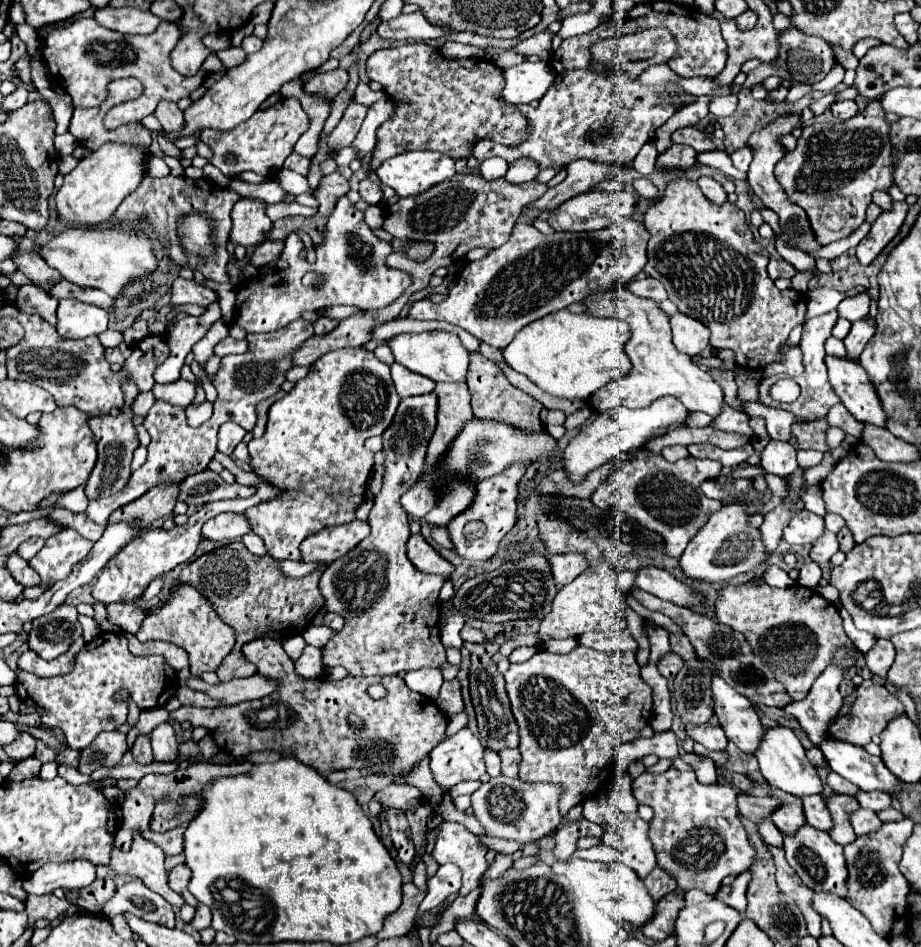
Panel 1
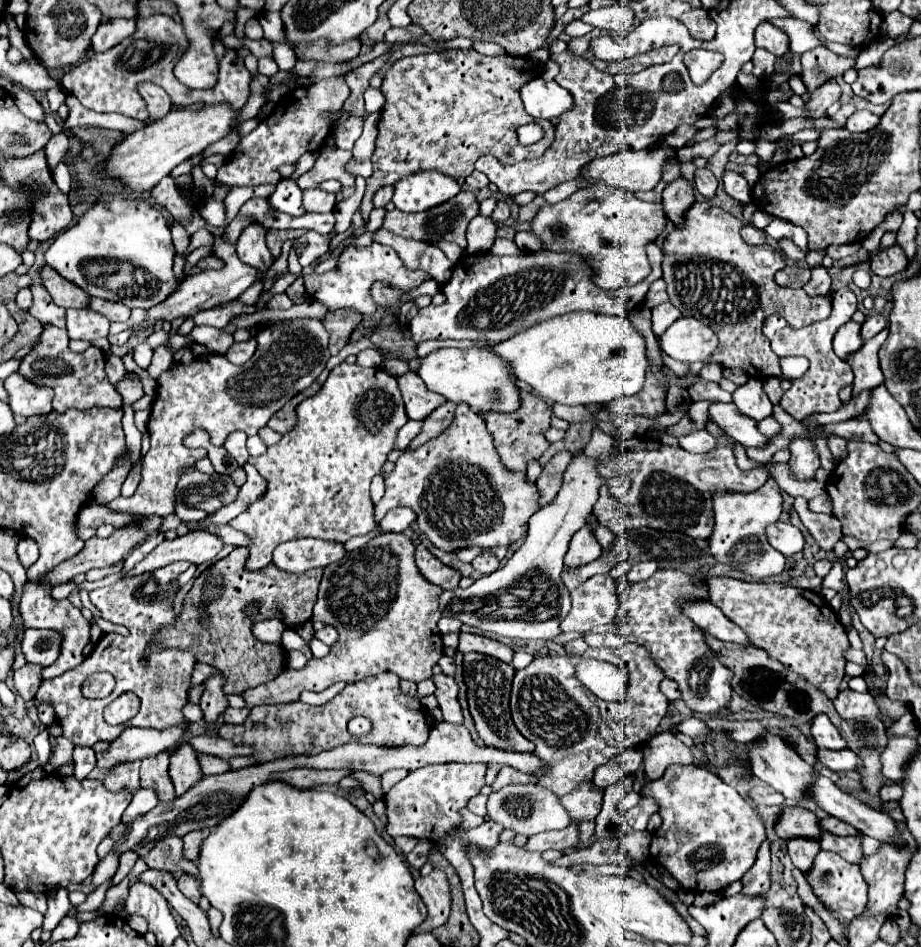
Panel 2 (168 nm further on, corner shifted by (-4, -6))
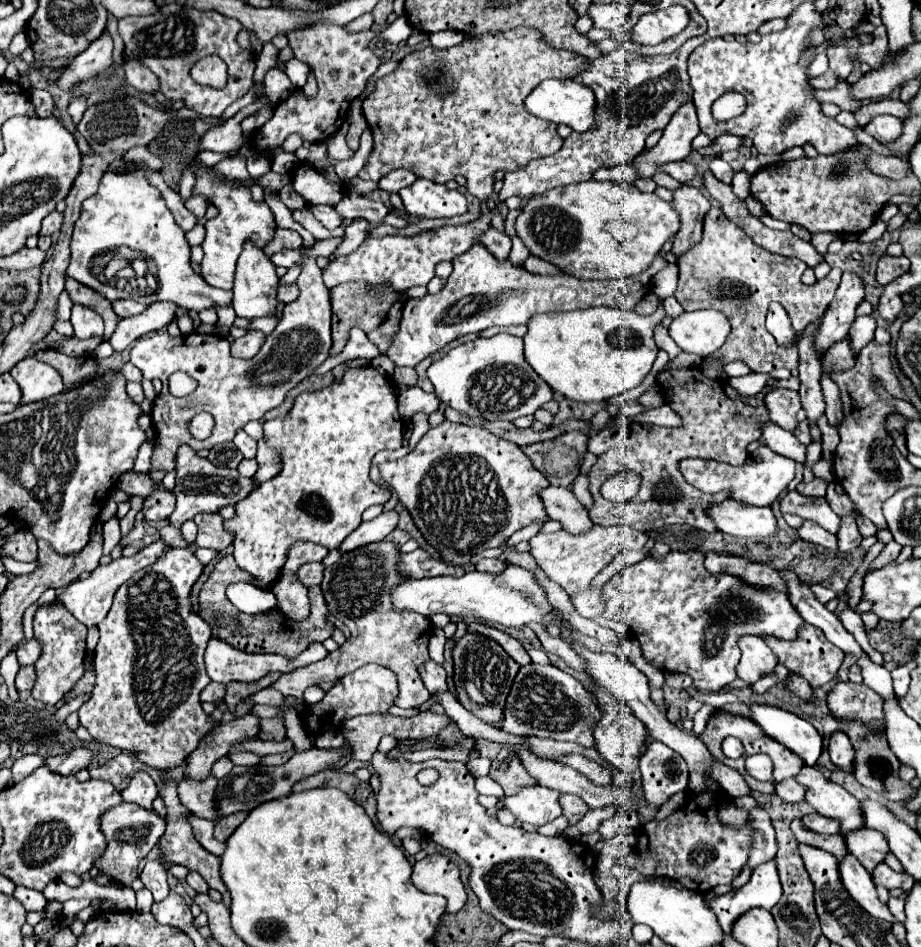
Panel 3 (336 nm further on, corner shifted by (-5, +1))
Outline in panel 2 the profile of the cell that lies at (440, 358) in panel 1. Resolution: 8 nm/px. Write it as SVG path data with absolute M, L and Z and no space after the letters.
M435 349L421 357L417 375L425 381L427 389L443 395L453 403L467 403L473 411L515 411L519 407L519 389L509 379L511 367L497 355L485 349Z

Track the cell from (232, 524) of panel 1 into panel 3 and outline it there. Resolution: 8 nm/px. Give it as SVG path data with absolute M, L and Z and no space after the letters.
M162 540L146 546L142 552L138 552L136 556L130 556L130 558L118 558L118 560L112 560L110 564L104 564L104 566L98 566L94 572L90 572L90 576L86 580L74 580L72 584L68 584L62 592L58 592L56 596L56 604L62 604L74 618L78 618L84 626L92 628L92 626L98 626L110 606L112 606L112 598L116 594L116 590L134 574L138 572L140 568L146 568L152 564L152 560L156 560L164 550L168 550L170 546L166 546Z

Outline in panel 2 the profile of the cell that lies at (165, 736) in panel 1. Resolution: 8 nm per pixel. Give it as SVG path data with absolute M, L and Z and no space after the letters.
M185 743L169 751L169 777L175 785L177 795L183 795L193 783L197 783L203 777L191 745Z

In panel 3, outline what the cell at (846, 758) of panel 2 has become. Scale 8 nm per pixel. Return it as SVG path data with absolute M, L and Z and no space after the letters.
M750 702L748 708L752 712L752 720L770 738L774 738L776 742L780 742L782 746L798 754L804 760L804 764L808 766L816 764L822 746L822 736L812 724L808 724L806 720L802 720L800 716L788 710L768 706L768 704Z

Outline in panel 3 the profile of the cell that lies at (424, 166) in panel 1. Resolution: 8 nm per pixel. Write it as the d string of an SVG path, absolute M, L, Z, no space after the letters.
M418 178L412 186L400 190L400 198L410 216L420 218L452 218L468 212L466 198L458 190L448 190L426 178Z

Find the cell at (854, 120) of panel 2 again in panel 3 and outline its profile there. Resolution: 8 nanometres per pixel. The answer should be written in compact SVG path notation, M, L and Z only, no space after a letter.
M876 116L870 124L864 126L864 130L874 136L878 142L882 144L890 144L892 140L900 138L902 132L902 120L894 118L894 116Z

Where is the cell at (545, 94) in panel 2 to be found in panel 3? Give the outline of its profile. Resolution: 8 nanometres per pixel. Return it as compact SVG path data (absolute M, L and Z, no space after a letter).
M544 80L538 88L526 98L526 108L530 114L554 122L566 124L576 132L586 132L594 126L594 112L596 112L596 96L590 88L574 82L574 80Z

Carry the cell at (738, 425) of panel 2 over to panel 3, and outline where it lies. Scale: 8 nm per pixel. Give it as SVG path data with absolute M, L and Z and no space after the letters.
M770 422L764 424L762 442L786 458L792 458L802 464L806 462L806 446L802 442L798 442L798 438L792 432L782 430L776 424L770 424Z

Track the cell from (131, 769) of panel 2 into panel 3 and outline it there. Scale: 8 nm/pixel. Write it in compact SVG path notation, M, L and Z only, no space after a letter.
M138 772L130 780L128 788L122 792L124 802L134 802L134 804L138 804L142 808L148 808L148 810L152 810L152 802L156 800L156 796L158 796L156 784L146 772Z

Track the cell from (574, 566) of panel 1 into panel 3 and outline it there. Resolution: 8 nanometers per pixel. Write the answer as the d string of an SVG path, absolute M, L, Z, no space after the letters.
M548 486L548 488L544 488L544 492L540 492L540 498L544 500L548 518L562 522L566 532L580 534L580 532L586 532L588 528L592 528L588 510L578 502L572 488Z

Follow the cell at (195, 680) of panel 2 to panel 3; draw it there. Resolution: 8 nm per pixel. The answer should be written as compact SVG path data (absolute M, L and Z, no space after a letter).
M210 638L208 648L206 648L206 670L210 680L214 682L256 682L260 678L264 678L266 674L272 672L280 672L280 674L288 674L300 666L308 666L312 662L318 662L322 658L328 656L328 650L322 644L312 644L308 650L304 650L300 656L296 658L286 658L286 656L276 656L276 654L250 654L250 652L240 652L238 648L232 648L230 644L224 644L224 640L220 638Z

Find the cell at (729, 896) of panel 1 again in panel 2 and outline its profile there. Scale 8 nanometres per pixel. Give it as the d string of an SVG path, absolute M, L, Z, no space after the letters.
M765 841L759 847L757 853L757 861L751 867L751 871L747 871L747 875L743 875L741 883L743 895L765 895L769 891L769 867L771 867L771 857L769 857L769 841Z

